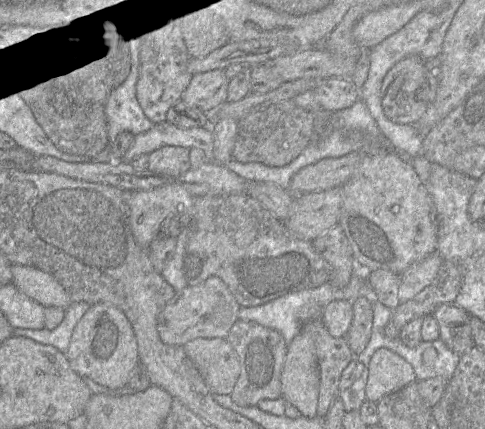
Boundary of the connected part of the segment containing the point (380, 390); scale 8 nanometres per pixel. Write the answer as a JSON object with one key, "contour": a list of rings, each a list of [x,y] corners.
{"contour":[[[387,349],[377,350],[369,365],[366,399],[378,403],[385,396],[418,382],[413,367]]]}

